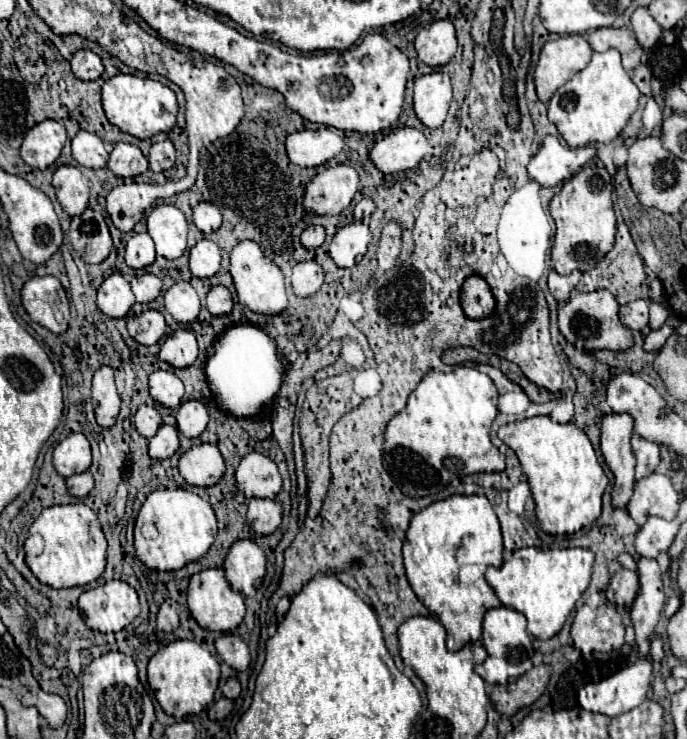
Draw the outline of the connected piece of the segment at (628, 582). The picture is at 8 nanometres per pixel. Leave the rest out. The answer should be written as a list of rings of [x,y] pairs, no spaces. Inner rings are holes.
[[[621,568],[609,582],[609,588],[607,588],[607,600],[617,604],[619,610],[631,610],[633,606],[633,600],[637,598],[637,574],[631,572],[631,570],[625,570]]]

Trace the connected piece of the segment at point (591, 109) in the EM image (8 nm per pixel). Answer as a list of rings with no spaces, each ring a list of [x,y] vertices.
[[[617,50],[593,54],[589,66],[577,72],[565,86],[561,86],[549,100],[549,120],[569,146],[587,146],[591,142],[613,142],[625,128],[631,114],[637,110],[641,92],[621,66]]]

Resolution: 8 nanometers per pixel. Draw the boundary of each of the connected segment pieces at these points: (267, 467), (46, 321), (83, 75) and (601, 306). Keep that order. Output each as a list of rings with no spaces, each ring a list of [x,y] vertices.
[[[251,452],[235,470],[237,490],[245,498],[275,498],[281,490],[281,474],[275,462],[265,456]]]
[[[33,276],[21,290],[23,308],[43,328],[63,334],[69,324],[69,300],[55,276]]]
[[[83,48],[73,54],[71,68],[79,80],[97,80],[103,74],[101,58],[95,52],[91,52],[89,48]]]
[[[605,290],[595,292],[573,292],[571,300],[559,308],[559,330],[569,344],[577,350],[611,350],[623,352],[633,348],[631,328],[621,320],[621,304],[617,304],[615,296]]]

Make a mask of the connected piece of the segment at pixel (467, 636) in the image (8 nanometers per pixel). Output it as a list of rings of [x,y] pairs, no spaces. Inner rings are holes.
[[[451,496],[413,516],[403,544],[407,578],[417,598],[445,626],[451,652],[477,642],[485,612],[501,606],[483,576],[489,566],[499,568],[503,564],[501,552],[499,520],[485,496]]]

